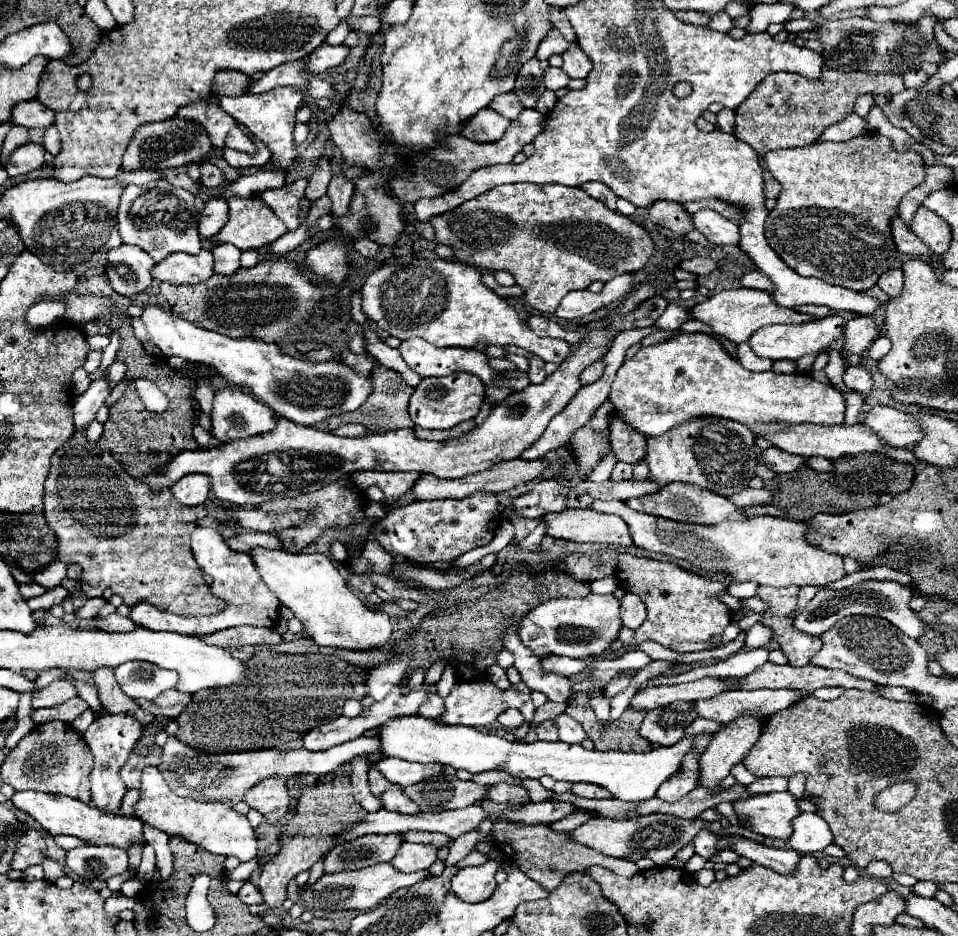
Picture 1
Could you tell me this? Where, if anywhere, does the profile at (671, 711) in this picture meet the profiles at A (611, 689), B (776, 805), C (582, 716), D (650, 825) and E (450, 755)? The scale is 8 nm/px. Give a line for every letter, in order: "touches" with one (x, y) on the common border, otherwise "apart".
A: apart
B: apart
C: touches (641, 735)
D: apart
E: touches (673, 743)

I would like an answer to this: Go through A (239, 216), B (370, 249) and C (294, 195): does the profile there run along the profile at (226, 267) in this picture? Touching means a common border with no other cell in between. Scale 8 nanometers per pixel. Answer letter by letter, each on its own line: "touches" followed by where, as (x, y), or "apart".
A: touches (230, 243)
B: apart
C: apart

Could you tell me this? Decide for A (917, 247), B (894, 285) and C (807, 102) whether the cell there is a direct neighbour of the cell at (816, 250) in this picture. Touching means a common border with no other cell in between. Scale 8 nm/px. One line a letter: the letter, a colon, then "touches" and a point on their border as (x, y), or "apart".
A: touches (892, 234)
B: touches (882, 274)
C: touches (780, 150)

